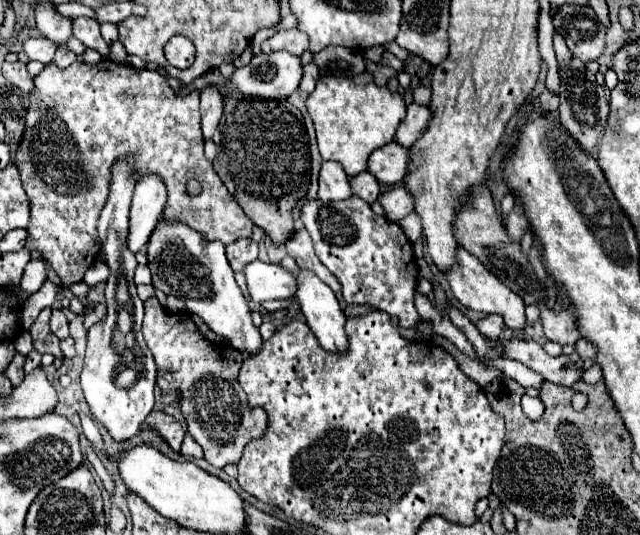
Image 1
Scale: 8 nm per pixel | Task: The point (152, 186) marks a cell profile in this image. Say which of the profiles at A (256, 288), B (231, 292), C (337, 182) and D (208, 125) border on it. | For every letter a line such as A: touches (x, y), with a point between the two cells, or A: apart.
A: apart
B: touches (152, 232)
C: apart
D: apart

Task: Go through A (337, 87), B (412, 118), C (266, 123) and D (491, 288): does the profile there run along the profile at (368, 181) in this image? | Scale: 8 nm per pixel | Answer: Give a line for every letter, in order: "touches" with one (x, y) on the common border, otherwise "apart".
A: touches (357, 173)
B: apart
C: apart
D: apart

